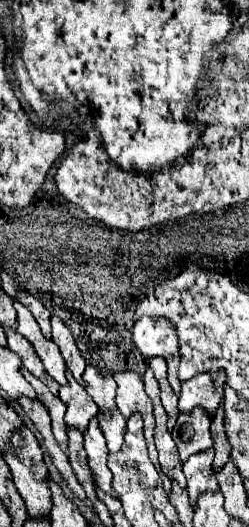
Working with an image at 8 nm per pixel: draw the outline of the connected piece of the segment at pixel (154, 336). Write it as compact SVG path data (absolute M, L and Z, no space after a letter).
M142 317L134 323L132 327L132 341L136 349L144 357L156 357L162 355L168 361L168 381L172 389L178 393L180 391L180 379L178 379L178 363L180 363L180 353L178 353L178 333L166 317Z

